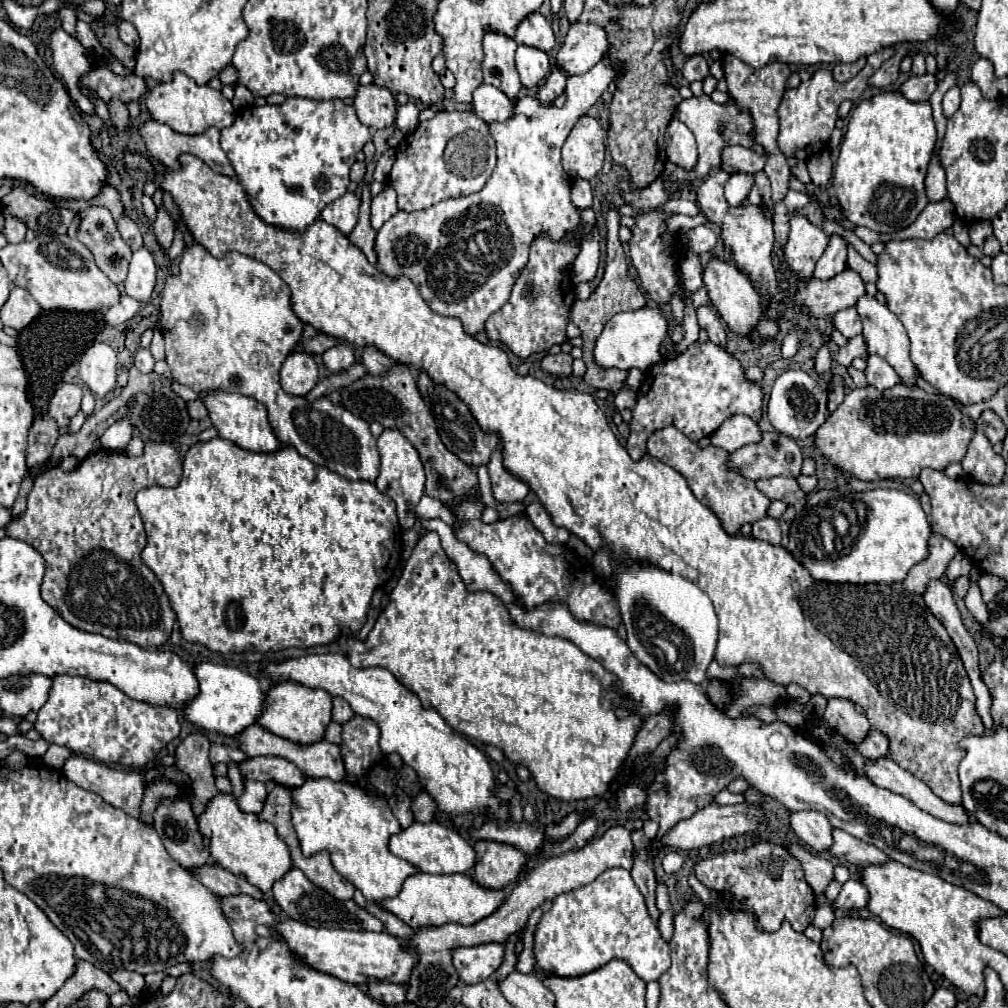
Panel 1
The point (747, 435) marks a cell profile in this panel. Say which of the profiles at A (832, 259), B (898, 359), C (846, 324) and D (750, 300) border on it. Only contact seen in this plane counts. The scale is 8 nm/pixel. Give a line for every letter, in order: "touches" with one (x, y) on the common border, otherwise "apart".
A: apart
B: apart
C: apart
D: apart

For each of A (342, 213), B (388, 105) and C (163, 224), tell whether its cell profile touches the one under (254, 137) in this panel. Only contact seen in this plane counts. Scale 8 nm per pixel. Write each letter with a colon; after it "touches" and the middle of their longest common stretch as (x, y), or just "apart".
A: touches (331, 201)
B: touches (359, 119)
C: apart

